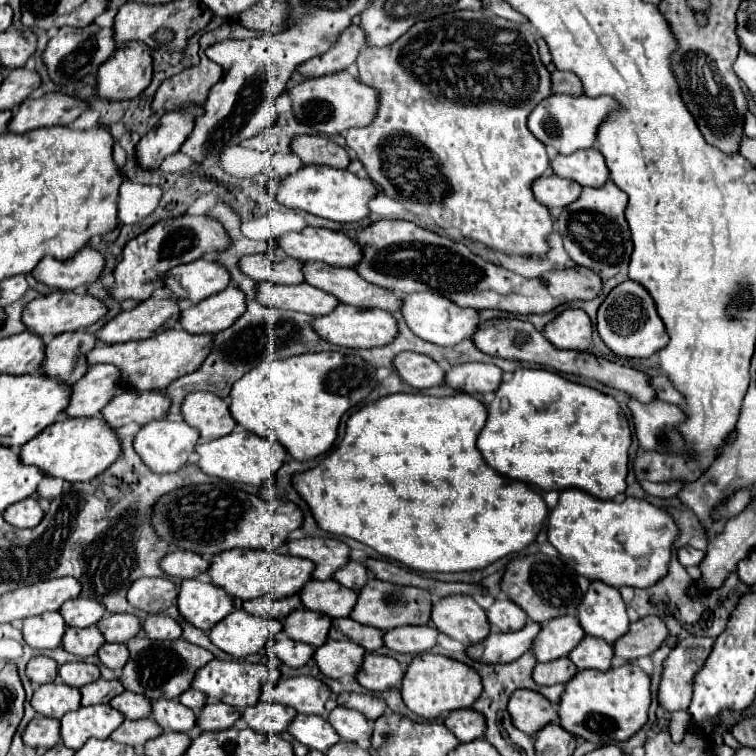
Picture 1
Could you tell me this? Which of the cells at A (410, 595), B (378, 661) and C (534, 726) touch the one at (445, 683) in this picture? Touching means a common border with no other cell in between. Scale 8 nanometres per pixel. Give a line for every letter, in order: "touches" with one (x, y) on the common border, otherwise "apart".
A: apart
B: touches (402, 677)
C: apart

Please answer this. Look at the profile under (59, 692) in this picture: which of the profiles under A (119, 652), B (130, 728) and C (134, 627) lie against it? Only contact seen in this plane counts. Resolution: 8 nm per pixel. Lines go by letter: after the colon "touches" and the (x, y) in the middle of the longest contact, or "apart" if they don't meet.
A: apart
B: apart
C: apart

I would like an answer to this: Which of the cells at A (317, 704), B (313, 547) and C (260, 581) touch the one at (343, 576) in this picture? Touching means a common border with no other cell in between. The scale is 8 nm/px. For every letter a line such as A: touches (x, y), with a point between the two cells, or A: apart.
A: apart
B: touches (340, 567)
C: apart

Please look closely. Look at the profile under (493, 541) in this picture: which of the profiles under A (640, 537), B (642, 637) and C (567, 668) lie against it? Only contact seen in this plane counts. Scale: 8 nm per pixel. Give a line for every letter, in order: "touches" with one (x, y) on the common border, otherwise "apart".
A: touches (547, 517)
B: apart
C: apart

